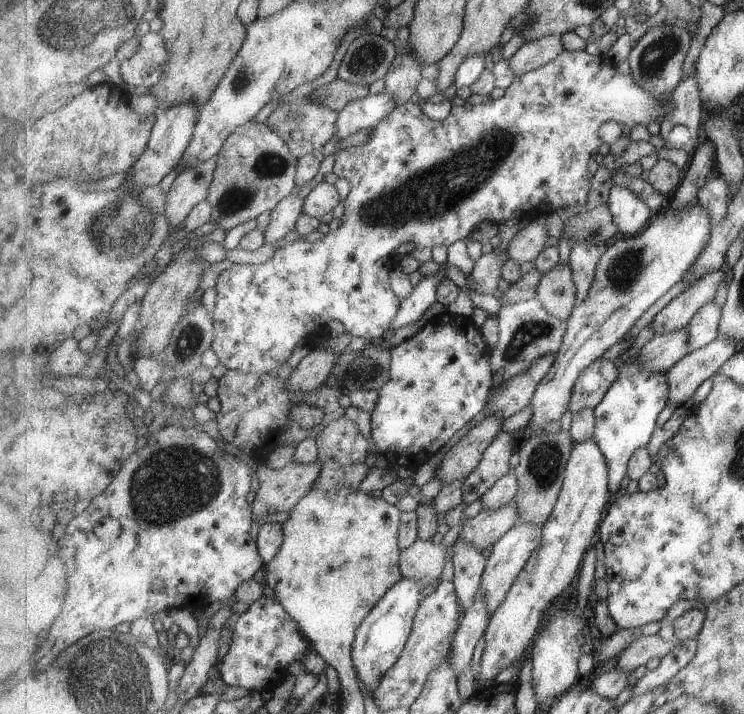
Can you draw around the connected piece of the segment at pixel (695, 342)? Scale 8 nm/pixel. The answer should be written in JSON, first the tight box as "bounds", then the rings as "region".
{"bounds":[688,301,722,352],"region":[[[715,301],[705,304],[688,324],[689,348],[691,352],[711,344],[719,336],[722,308]]]}

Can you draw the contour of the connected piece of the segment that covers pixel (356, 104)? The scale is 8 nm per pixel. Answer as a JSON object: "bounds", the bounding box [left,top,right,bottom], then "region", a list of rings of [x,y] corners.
{"bounds":[336,92,395,140],"region":[[[384,92],[350,102],[340,111],[336,138],[345,140],[362,130],[374,129],[395,107],[395,98]]]}

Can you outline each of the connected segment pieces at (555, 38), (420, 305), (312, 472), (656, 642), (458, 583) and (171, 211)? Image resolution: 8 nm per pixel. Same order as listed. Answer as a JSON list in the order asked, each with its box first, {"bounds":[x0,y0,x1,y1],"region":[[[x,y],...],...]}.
[{"bounds":[507,35,565,76],"region":[[[549,35],[533,42],[524,43],[518,51],[507,60],[513,68],[515,76],[523,76],[526,72],[537,70],[549,62],[553,62],[565,51],[563,40],[559,35]]]},{"bounds":[391,262,448,333],"region":[[[448,262],[441,264],[439,274],[431,278],[424,278],[421,284],[414,288],[413,294],[408,299],[402,300],[398,315],[391,324],[391,333],[421,320],[429,308],[438,301],[439,284],[447,277],[447,266]]]},{"bounds":[252,460,323,520],"region":[[[317,460],[309,464],[299,464],[291,461],[281,470],[269,468],[267,463],[257,467],[256,474],[259,479],[259,489],[256,492],[255,499],[252,503],[252,512],[255,519],[259,520],[266,514],[275,514],[276,512],[290,513],[294,506],[313,490],[317,479],[321,476],[323,462]]]},{"bounds":[616,635,678,674],"region":[[[658,635],[640,636],[635,640],[629,639],[626,649],[616,658],[616,667],[619,668],[619,670],[623,670],[625,674],[629,674],[636,668],[639,668],[641,664],[646,665],[647,662],[649,662],[653,658],[659,657],[660,659],[662,659],[664,656],[667,656],[669,652],[673,652],[673,650],[677,648],[678,642],[678,640],[676,640],[675,642],[663,640],[663,638]]]},{"bounds":[451,539,488,611],"region":[[[461,539],[451,549],[454,562],[453,582],[462,608],[468,611],[480,594],[488,558],[485,558],[473,544],[467,544]]]},{"bounds":[166,156,218,231],"region":[[[214,156],[195,168],[184,170],[173,181],[166,208],[172,231],[178,230],[193,208],[208,198],[217,164],[218,156]]]}]

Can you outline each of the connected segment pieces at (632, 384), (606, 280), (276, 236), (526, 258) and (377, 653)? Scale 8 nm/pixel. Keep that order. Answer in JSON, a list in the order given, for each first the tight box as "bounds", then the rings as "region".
[{"bounds":[594,358,670,494],"region":[[[631,358],[627,364],[618,365],[619,378],[611,390],[594,408],[596,427],[594,441],[602,448],[610,465],[610,494],[622,493],[621,482],[628,476],[631,456],[641,447],[654,446],[654,432],[658,429],[657,418],[669,405],[670,384],[664,372],[649,372],[639,366],[638,358]]]},{"bounds":[527,203,713,433],"region":[[[699,203],[683,210],[656,214],[637,236],[622,236],[610,245],[601,256],[590,294],[574,308],[567,320],[566,336],[549,374],[535,391],[529,407],[531,418],[527,433],[541,432],[549,422],[561,419],[569,410],[573,386],[583,370],[600,359],[613,344],[627,339],[629,330],[637,324],[637,320],[677,282],[685,281],[687,272],[691,271],[709,244],[713,227],[710,212]]]},{"bounds":[265,194,304,244],"region":[[[290,194],[272,210],[271,224],[265,230],[266,244],[275,244],[296,230],[296,224],[303,212],[304,198]]]},{"bounds":[507,221,549,262],"region":[[[528,221],[512,238],[507,248],[508,258],[515,262],[534,262],[545,250],[549,240],[549,232],[544,225]]]},{"bounds":[352,579,423,690],"region":[[[401,579],[393,588],[375,605],[373,611],[358,628],[354,642],[352,657],[359,680],[368,690],[373,684],[381,684],[383,677],[395,666],[399,657],[406,650],[407,641],[410,639],[414,627],[415,616],[423,599],[421,594],[423,587],[414,580]]]}]

